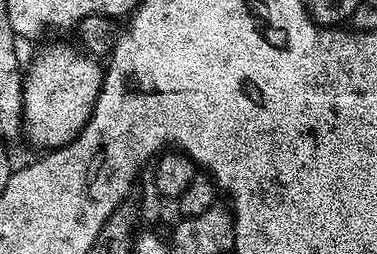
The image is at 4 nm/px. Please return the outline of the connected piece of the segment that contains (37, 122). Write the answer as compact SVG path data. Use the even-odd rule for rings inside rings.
M51 45L36 55L32 65L26 66L23 78L23 128L25 137L33 144L40 145L40 150L60 149L69 144L93 115L93 107L103 86L104 66L96 58L76 49L70 49L67 45Z

